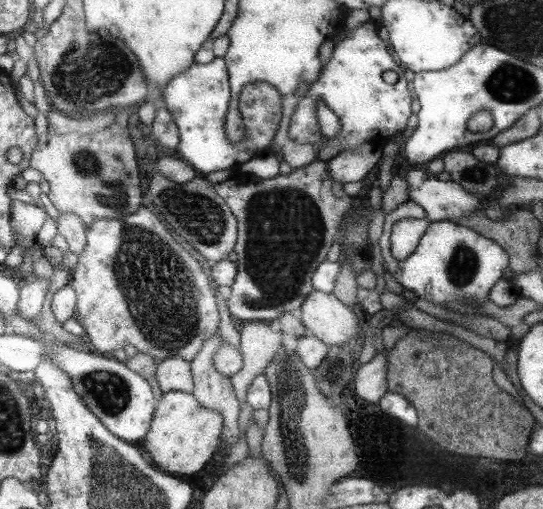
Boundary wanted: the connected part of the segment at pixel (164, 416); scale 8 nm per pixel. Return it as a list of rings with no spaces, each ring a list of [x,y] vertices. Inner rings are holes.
[[[172,390],[160,394],[158,399],[159,404],[151,422],[151,430],[143,436],[139,446],[148,452],[149,459],[156,468],[162,468],[164,472],[170,472],[173,476],[192,476],[210,460],[212,452],[217,450],[222,417],[211,408],[202,408],[188,392]]]

